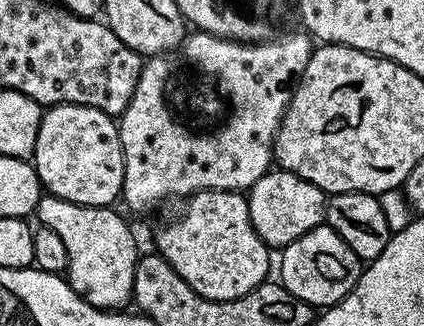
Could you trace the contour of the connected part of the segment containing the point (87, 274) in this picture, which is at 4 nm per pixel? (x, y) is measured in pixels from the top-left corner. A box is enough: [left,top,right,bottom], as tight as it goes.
[36,195,140,310]

